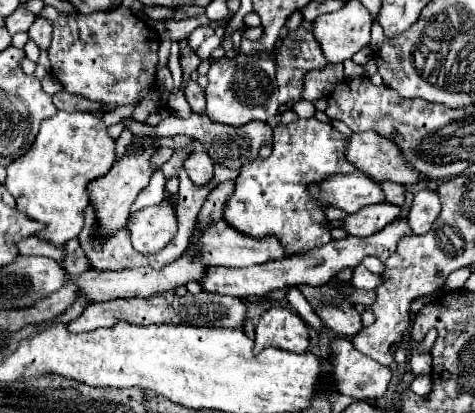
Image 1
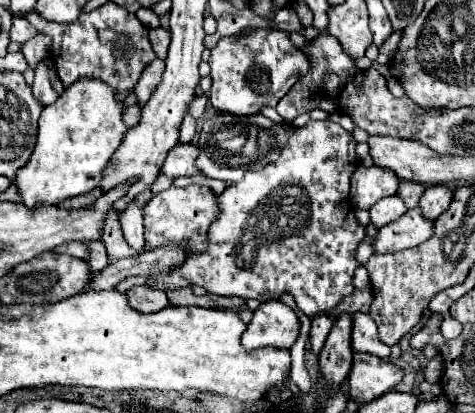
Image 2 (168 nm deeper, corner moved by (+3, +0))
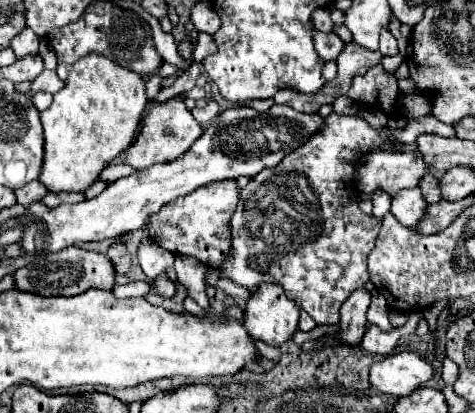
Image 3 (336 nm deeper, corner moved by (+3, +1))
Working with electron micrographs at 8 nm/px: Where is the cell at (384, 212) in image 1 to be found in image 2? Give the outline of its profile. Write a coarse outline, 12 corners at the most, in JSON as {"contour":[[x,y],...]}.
{"contour":[[399,196],[381,198],[371,206],[375,228],[401,218],[407,206]]}

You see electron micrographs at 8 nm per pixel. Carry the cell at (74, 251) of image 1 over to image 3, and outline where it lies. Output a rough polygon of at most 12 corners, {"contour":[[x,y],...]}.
{"contour":[[125,245],[107,251],[117,273],[131,271],[131,255]]}

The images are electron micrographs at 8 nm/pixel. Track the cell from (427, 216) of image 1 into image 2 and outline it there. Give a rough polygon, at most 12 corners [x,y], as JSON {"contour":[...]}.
{"contour":[[427,186],[421,200],[423,218],[435,220],[451,202],[453,190]]}

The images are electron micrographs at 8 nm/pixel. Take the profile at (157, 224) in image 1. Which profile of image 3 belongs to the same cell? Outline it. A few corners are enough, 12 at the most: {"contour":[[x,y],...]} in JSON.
{"contour":[[239,183],[163,205],[149,237],[217,269],[231,251]]}

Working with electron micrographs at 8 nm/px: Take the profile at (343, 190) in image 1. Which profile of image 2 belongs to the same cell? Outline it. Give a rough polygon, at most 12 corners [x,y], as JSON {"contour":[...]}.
{"contour":[[359,166],[351,176],[351,206],[369,210],[393,196],[391,170]]}

